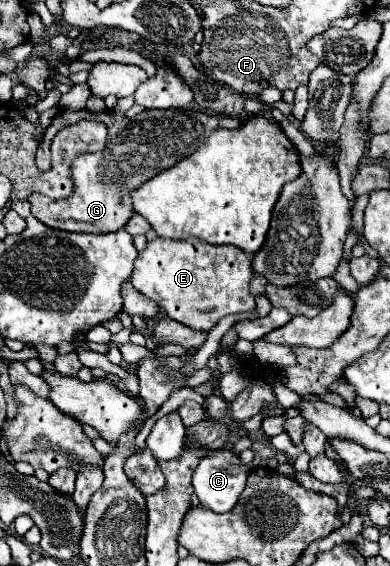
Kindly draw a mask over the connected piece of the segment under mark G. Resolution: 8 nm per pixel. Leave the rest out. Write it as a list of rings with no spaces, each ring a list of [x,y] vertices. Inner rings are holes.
[[[66,109],[54,117],[52,125],[44,133],[44,141],[36,153],[36,165],[40,171],[50,169],[50,141],[62,129],[80,119],[96,119],[108,127],[106,147],[98,153],[82,153],[72,161],[72,181],[74,193],[62,201],[50,201],[42,193],[32,193],[28,197],[32,205],[32,215],[52,229],[76,231],[76,233],[112,233],[126,225],[132,217],[130,213],[130,191],[154,177],[156,173],[172,167],[182,157],[192,155],[216,129],[238,129],[240,121],[236,117],[214,117],[192,109],[168,109],[168,111],[142,111],[134,119],[118,115],[114,111],[92,113],[92,111],[72,111]]]

